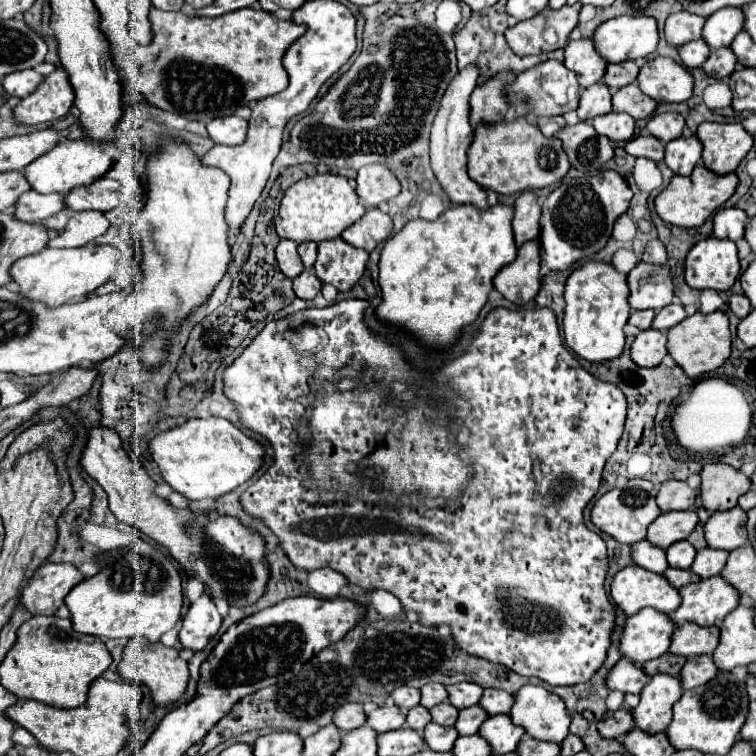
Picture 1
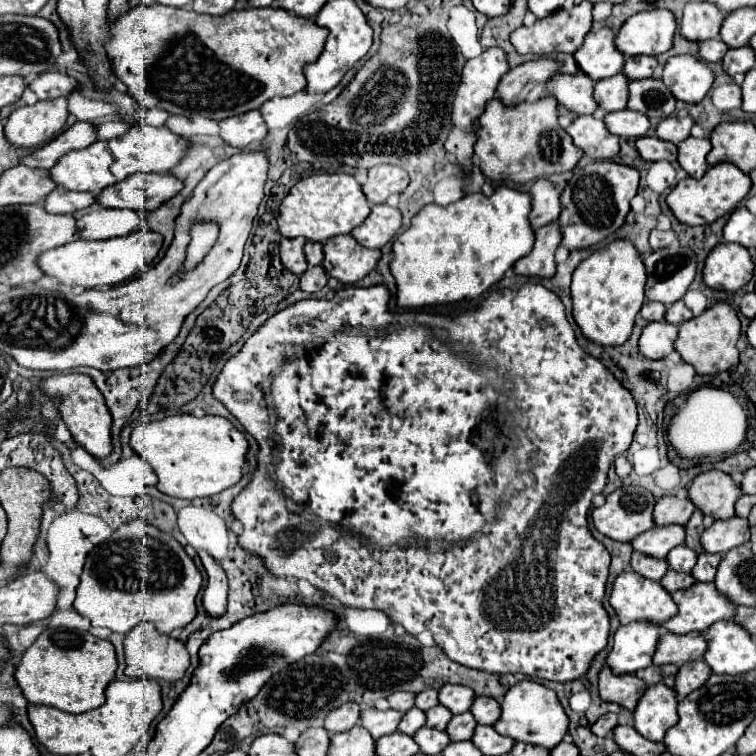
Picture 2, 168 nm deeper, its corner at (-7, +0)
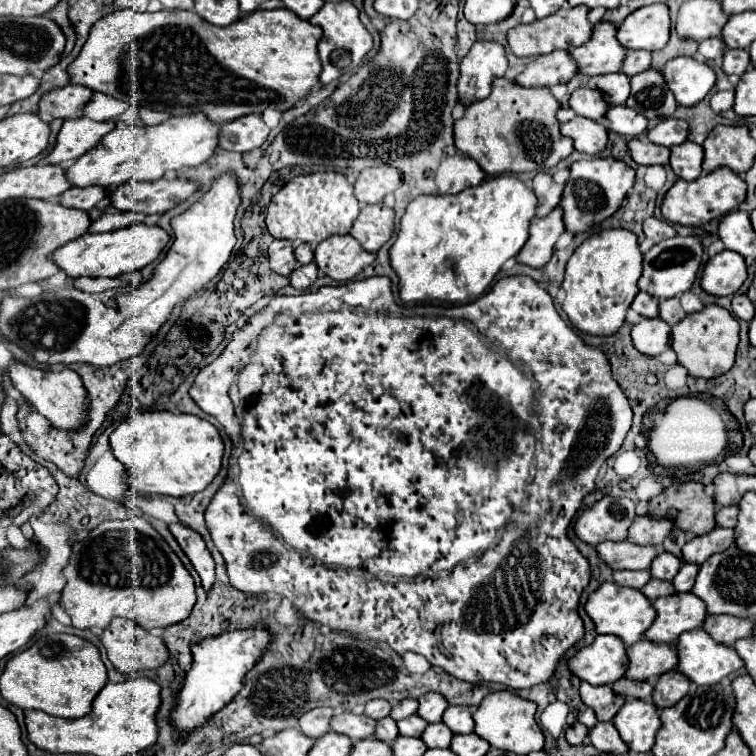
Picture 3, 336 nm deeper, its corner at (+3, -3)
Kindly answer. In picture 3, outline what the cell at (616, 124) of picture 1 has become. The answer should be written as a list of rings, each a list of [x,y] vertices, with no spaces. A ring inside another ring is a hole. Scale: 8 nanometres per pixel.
[[[626,105],[610,107],[604,119],[604,125],[610,131],[616,131],[620,135],[640,135],[648,127],[648,119],[642,113],[636,113],[634,109],[628,109]]]

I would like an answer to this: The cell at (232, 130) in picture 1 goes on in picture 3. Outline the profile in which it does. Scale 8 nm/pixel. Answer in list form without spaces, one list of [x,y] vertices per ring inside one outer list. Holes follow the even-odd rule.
[[[260,115],[238,117],[236,121],[222,125],[220,147],[226,151],[238,151],[238,153],[252,151],[268,139],[268,133],[270,129]]]

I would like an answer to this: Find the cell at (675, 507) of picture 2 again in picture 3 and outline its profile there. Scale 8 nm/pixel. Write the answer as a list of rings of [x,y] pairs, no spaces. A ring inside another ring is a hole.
[[[638,517],[628,529],[628,541],[634,545],[662,545],[670,529],[672,529],[672,521]]]

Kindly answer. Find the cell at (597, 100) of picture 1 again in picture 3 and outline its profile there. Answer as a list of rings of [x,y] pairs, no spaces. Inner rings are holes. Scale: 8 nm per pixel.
[[[622,71],[590,77],[590,87],[600,89],[600,93],[604,93],[604,99],[610,105],[622,105],[630,95],[630,77]]]

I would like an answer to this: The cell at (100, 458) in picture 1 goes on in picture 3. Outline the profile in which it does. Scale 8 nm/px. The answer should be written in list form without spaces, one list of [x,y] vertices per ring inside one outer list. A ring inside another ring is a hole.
[[[12,359],[8,367],[8,375],[14,387],[24,395],[24,399],[54,427],[70,431],[76,429],[80,421],[84,421],[84,385],[80,385],[80,377],[72,369],[64,367],[60,371],[44,371]]]

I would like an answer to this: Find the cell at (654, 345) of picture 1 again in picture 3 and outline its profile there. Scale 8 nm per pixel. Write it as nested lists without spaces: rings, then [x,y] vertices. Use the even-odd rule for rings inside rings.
[[[660,317],[644,319],[642,323],[634,325],[632,341],[640,353],[644,353],[648,357],[656,357],[662,351],[672,347],[672,329]]]

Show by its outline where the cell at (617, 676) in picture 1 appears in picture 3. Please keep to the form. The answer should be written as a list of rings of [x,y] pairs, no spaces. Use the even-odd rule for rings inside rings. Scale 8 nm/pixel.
[[[580,683],[580,699],[584,705],[594,709],[598,721],[612,721],[624,705],[624,697],[616,697],[608,685],[592,687],[588,683]]]

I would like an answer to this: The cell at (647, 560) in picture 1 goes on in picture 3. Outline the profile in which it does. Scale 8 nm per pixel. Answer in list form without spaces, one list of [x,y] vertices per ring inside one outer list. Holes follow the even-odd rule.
[[[614,571],[612,579],[622,587],[642,589],[650,581],[650,573],[648,571]]]

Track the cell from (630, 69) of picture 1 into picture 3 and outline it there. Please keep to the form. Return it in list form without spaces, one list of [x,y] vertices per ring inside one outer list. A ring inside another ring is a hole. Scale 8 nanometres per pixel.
[[[628,51],[622,71],[632,77],[632,75],[642,73],[644,69],[648,69],[650,61],[652,61],[652,55],[648,51]]]

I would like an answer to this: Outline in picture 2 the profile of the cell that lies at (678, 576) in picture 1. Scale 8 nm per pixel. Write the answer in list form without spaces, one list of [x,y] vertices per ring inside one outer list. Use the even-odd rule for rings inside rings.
[[[668,570],[664,574],[664,578],[660,580],[660,584],[668,590],[668,592],[676,592],[676,590],[686,590],[694,584],[694,576],[692,574],[684,574],[684,572],[676,572],[676,570]]]

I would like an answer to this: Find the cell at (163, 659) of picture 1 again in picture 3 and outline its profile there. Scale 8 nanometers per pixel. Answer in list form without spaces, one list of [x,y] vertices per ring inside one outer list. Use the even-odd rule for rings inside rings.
[[[114,617],[110,625],[100,635],[102,645],[106,647],[108,659],[120,673],[134,673],[140,669],[156,669],[168,659],[168,649],[160,637],[150,635],[146,629],[136,625],[134,621],[128,621],[124,617]]]

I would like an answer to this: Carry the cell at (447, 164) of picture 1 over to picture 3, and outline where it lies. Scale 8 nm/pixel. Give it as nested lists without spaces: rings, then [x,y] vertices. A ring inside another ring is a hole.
[[[476,41],[460,63],[460,103],[470,105],[472,101],[486,99],[494,77],[504,77],[506,69],[508,59],[498,41]]]

